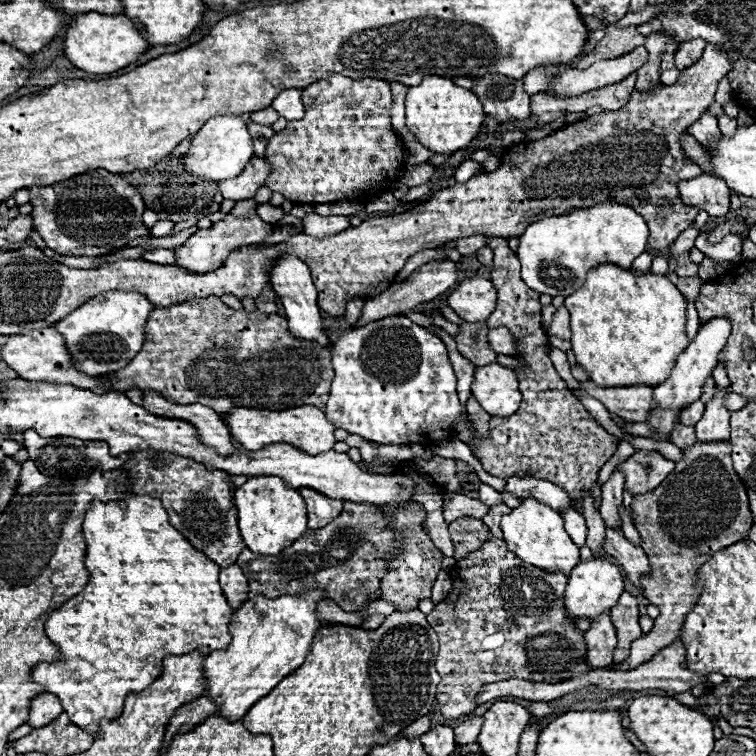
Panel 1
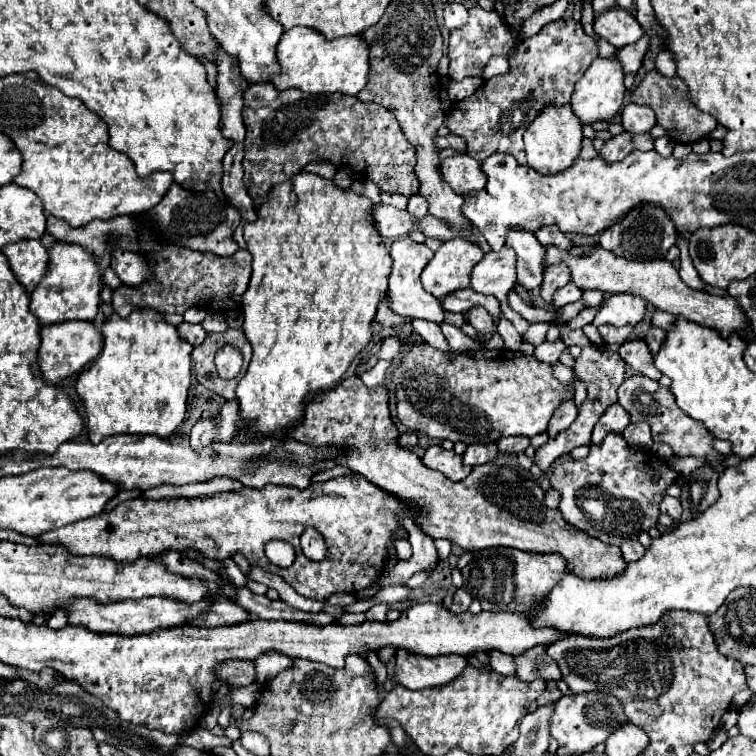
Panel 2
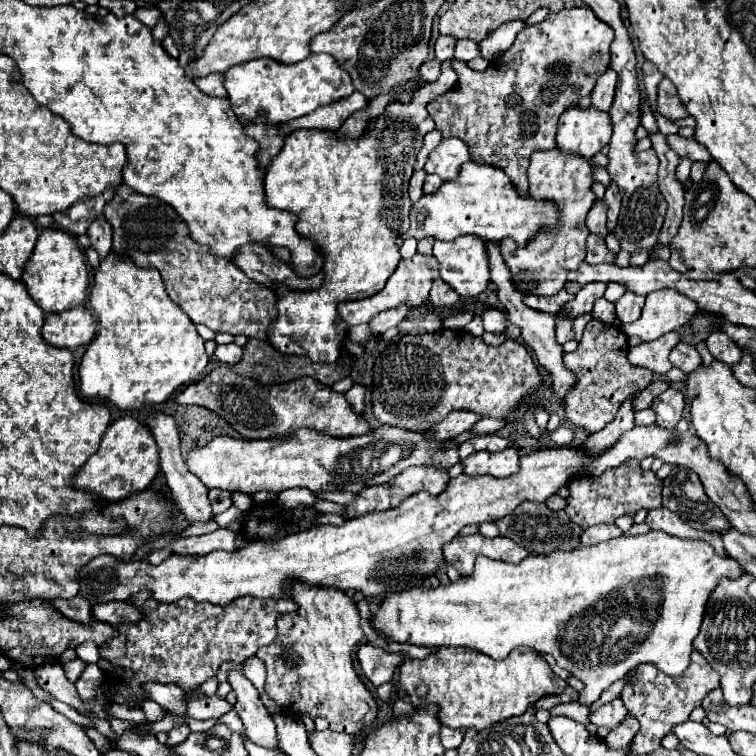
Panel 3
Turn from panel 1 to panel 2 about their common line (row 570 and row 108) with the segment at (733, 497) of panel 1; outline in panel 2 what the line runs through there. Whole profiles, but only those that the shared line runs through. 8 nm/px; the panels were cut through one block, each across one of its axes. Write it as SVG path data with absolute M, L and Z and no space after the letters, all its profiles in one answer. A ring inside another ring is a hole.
M652 70L652 72L648 72L644 76L644 80L640 82L640 86L636 90L630 90L630 97L632 102L650 106L656 112L658 124L664 130L668 130L668 136L674 142L688 142L688 144L692 144L692 142L708 136L716 128L716 124L718 124L710 114L706 114L700 108L692 106L692 100L688 98L688 88L684 86L684 82L678 76L664 78L664 76L656 74L656 70Z

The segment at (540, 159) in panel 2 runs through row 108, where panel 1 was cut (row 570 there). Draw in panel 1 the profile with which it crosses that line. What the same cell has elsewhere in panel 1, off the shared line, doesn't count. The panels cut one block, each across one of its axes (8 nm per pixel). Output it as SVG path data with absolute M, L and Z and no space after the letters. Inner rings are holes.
M524 498L518 508L502 518L502 532L508 550L512 550L518 558L536 568L548 572L562 572L568 576L572 572L572 566L580 562L580 548L566 534L562 516L550 506L536 502L534 498Z

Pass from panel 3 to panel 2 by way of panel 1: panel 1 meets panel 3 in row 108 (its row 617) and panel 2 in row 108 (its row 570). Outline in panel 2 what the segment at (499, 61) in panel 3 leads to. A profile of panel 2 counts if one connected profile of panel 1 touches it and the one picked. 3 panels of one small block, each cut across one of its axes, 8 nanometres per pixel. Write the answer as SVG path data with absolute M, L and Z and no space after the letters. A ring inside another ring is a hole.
M560 18L546 24L532 40L522 40L512 52L510 72L492 76L470 98L460 100L448 110L444 126L462 136L468 144L468 154L484 162L490 154L512 154L518 164L526 164L522 134L534 118L548 106L564 106L570 102L574 84L582 78L588 66L598 58L596 40L590 38L582 24L574 18Z

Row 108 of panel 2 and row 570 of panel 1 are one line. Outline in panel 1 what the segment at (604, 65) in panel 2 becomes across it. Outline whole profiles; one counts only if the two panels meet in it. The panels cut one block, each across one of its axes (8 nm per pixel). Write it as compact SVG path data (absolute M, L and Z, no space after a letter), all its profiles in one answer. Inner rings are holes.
M604 558L580 562L572 570L568 578L566 594L564 594L564 606L568 606L568 618L572 618L572 622L576 622L578 618L588 618L592 622L600 614L610 612L612 606L616 606L616 598L620 598L622 592L624 592L624 580L622 580L622 572L618 566L610 564Z

